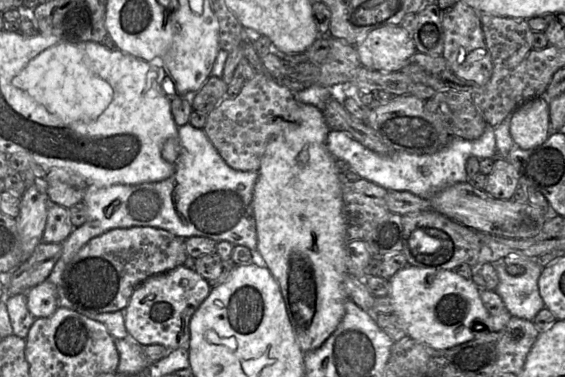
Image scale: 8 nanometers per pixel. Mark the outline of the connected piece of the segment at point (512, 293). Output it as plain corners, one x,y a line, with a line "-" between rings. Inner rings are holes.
509,254
504,257
503,260
498,260
492,263
499,280
494,291
501,297
507,311
511,314
511,316
529,321
533,321
537,313
545,307
538,287
538,279
545,266
541,266
537,262
536,258
538,257
-
509,264
521,265
524,268
524,273
520,276
509,275
506,271
506,265

